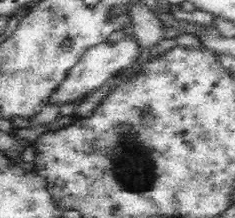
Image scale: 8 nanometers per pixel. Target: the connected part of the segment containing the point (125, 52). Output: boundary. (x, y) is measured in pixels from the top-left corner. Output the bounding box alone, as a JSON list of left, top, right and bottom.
[40,37,134,107]

